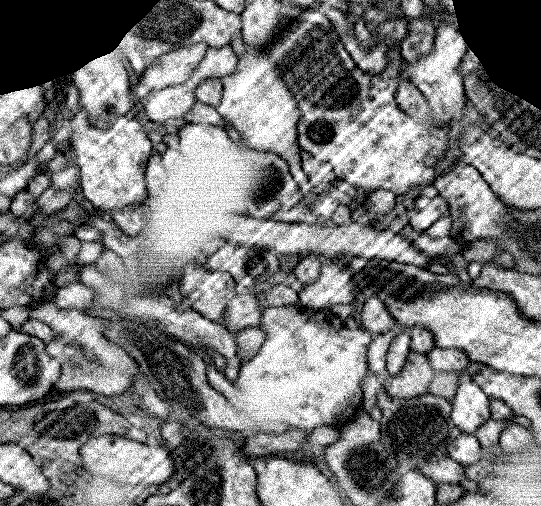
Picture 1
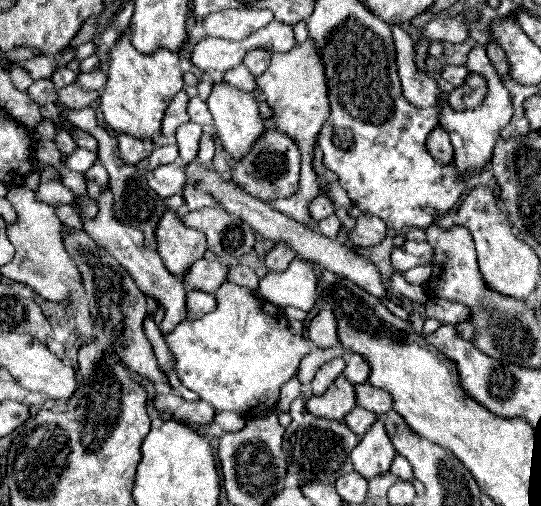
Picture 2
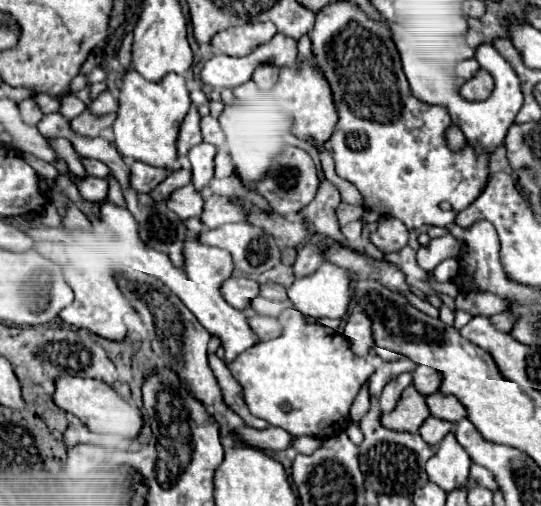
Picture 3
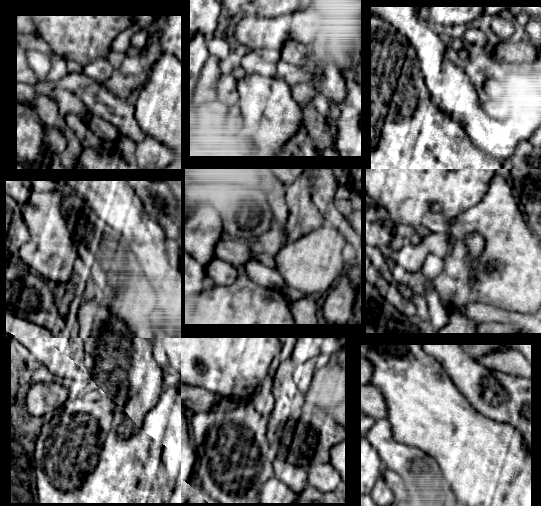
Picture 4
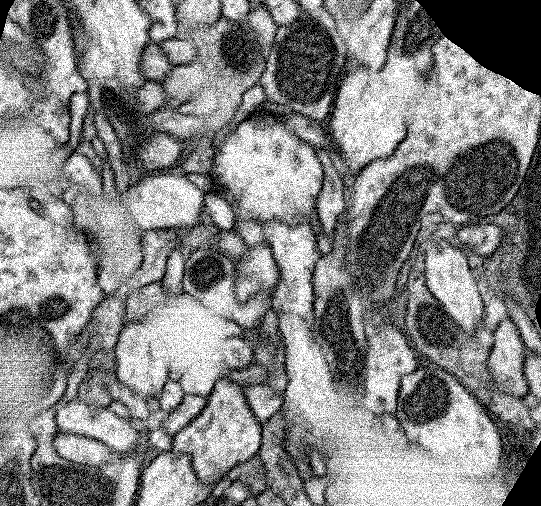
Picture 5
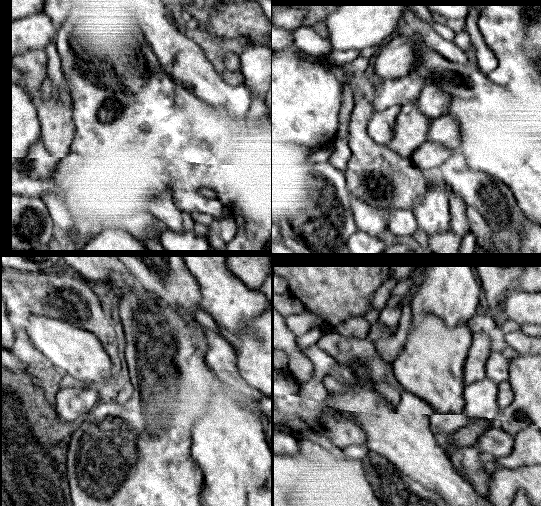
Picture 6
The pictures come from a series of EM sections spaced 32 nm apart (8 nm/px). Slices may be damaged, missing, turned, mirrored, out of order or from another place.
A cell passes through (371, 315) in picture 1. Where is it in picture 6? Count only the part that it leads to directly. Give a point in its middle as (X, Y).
(397, 61)

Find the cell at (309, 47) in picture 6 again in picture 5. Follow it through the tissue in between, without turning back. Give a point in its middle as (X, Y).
(221, 212)

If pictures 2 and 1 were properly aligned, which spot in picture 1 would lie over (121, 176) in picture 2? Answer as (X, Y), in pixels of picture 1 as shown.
(130, 252)

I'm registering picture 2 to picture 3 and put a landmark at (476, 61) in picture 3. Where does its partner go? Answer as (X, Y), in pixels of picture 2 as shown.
(469, 69)

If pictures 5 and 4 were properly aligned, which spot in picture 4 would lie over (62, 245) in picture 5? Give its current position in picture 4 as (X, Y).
(389, 183)

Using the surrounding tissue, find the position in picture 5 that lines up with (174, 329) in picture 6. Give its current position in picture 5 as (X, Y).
(355, 250)

